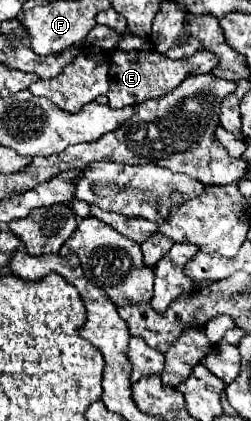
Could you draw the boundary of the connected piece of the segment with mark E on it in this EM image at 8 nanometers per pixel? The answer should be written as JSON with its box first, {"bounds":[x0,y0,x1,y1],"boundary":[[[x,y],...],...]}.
{"bounds":[109,50,217,108],"boundary":[[[141,50],[141,52],[113,52],[111,54],[111,66],[109,66],[109,106],[111,108],[123,108],[123,106],[135,106],[149,98],[159,98],[175,90],[187,76],[193,74],[205,74],[211,72],[217,66],[217,56],[213,52],[195,52],[189,58],[183,60],[169,60],[167,56],[153,52],[153,50]]]}

